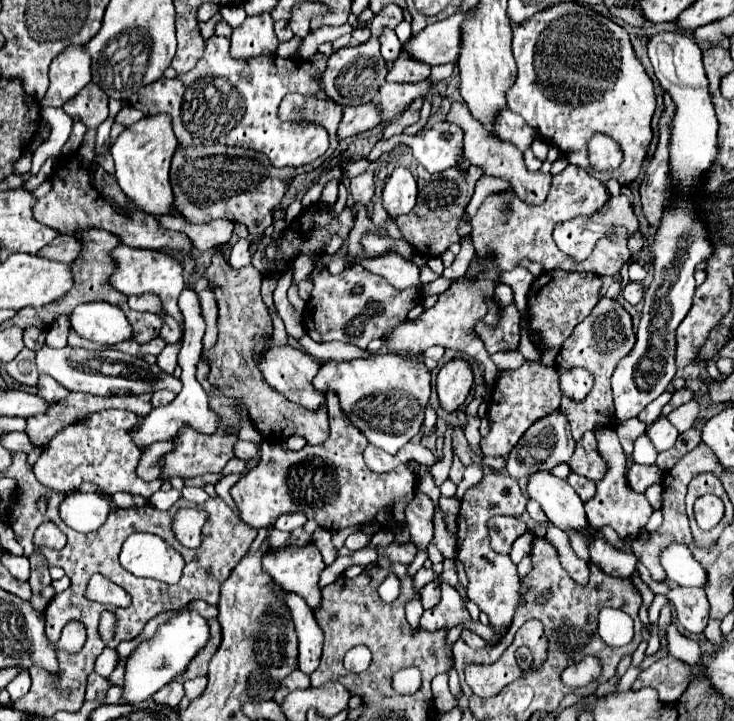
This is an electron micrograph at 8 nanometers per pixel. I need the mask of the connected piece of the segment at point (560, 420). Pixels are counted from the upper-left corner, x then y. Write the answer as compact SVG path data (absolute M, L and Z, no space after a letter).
M554 412L550 416L544 416L536 424L532 424L528 428L528 432L522 436L522 440L518 440L514 450L506 456L506 470L514 480L526 478L526 476L530 476L532 472L538 472L538 470L550 470L550 468L570 460L572 444L574 442L572 442L570 424L568 424L566 416L562 412Z

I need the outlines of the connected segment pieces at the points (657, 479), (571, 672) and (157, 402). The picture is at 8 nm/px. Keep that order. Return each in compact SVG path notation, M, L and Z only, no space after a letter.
M632 464L628 468L628 474L626 474L626 482L628 486L638 492L638 494L644 494L646 488L650 484L660 484L662 482L662 470L654 464L654 466L640 466L640 464Z
M588 656L584 658L580 664L576 666L570 666L564 670L562 674L562 682L566 686L572 686L572 688L578 688L578 686L586 686L588 682L592 682L594 678L598 678L600 674L600 664L596 658Z
M156 390L154 392L154 396L152 396L152 406L156 408L156 406L164 406L164 404L170 404L172 400L174 400L174 392L170 392L170 390Z

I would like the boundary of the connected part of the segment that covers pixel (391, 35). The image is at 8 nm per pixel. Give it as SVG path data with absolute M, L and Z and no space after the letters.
M384 28L382 30L382 36L378 40L380 40L380 46L382 46L384 60L388 60L388 62L396 60L398 52L400 52L400 46L402 46L402 42L396 36L396 32L392 28Z

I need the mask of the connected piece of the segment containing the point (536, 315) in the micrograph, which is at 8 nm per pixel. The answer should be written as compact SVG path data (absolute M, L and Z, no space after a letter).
M552 270L544 272L532 282L532 288L528 292L528 320L532 330L540 334L540 338L546 338L550 344L550 350L542 352L542 364L550 366L554 364L554 358L558 350L562 348L564 340L572 334L574 326L580 324L590 310L598 304L602 290L602 278L592 272L564 272L564 270Z

